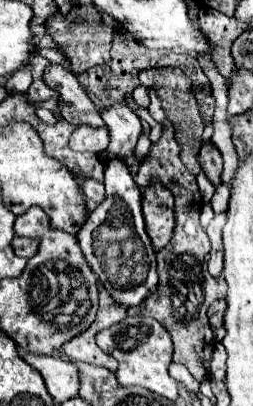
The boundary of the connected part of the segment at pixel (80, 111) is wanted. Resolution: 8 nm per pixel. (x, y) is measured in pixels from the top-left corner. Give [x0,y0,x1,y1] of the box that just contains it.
[43,65,105,129]

